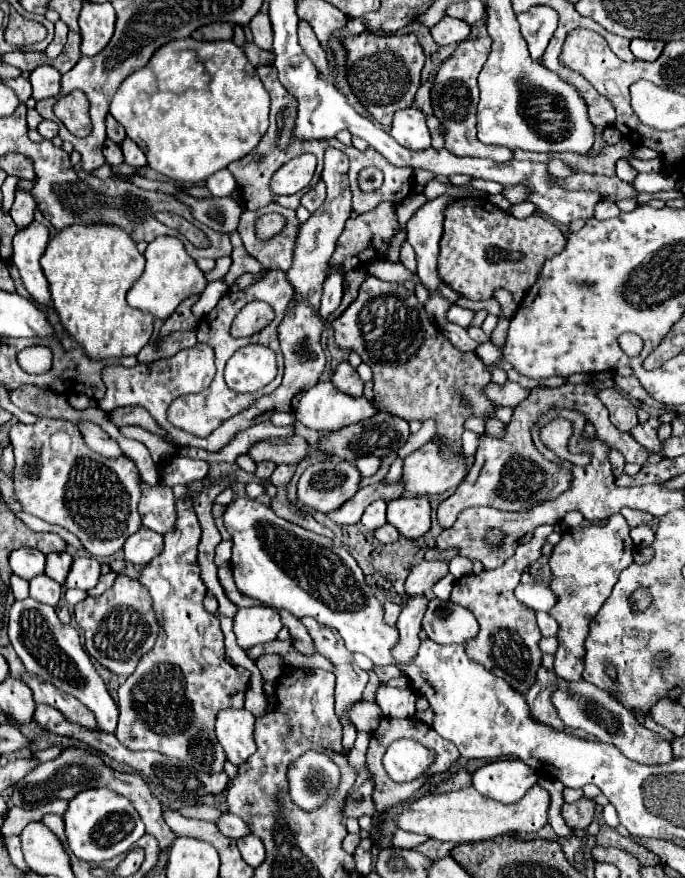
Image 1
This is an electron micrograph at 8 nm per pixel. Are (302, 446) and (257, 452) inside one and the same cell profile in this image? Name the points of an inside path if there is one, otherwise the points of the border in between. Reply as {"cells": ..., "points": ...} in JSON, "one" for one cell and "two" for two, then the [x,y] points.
{"cells":"one","points":[[280,448]]}

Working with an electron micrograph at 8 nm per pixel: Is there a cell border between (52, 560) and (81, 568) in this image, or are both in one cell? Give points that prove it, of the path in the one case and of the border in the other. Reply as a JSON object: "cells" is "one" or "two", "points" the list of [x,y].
{"cells":"two","points":[[64,586],[66,579],[69,575],[69,570],[71,569],[72,563],[74,562],[75,556]]}

